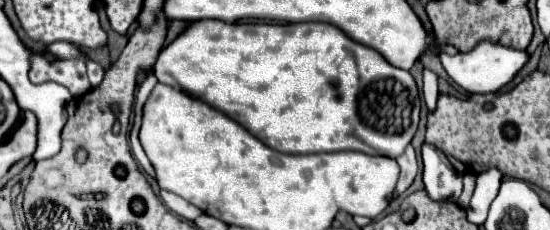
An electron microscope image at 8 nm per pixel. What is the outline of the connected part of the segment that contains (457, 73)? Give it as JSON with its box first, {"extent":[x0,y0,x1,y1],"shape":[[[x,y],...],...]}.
{"extent":[439,40,529,94],"shape":[[[483,40],[471,52],[465,52],[465,54],[459,52],[457,56],[447,56],[445,52],[439,52],[439,58],[443,62],[445,72],[463,90],[467,90],[471,94],[487,94],[487,92],[497,92],[505,84],[509,84],[517,76],[517,72],[527,64],[529,54],[527,54],[527,50],[515,50],[509,46],[501,46],[495,42]]]}

